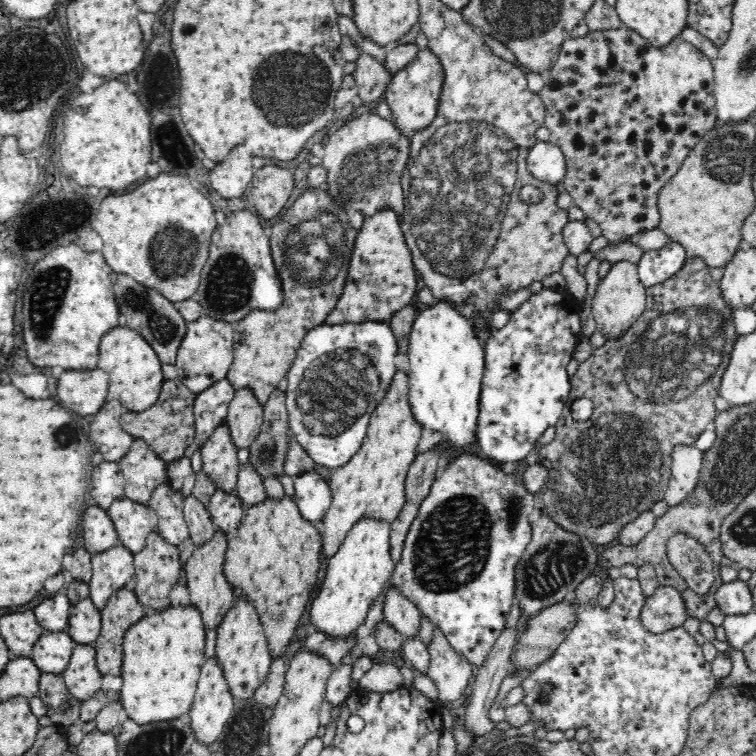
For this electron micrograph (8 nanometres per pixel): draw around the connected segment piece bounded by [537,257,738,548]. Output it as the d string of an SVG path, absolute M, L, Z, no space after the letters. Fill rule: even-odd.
M702 257L687 258L686 262L682 264L682 268L672 278L647 288L646 309L636 319L636 322L633 322L632 326L621 337L608 339L603 346L594 349L590 357L581 362L575 374L571 376L568 402L566 402L566 406L564 406L564 410L562 410L562 414L560 414L560 418L558 418L558 422L555 424L556 429L558 429L555 438L552 442L543 445L538 452L537 462L546 467L551 474L546 488L542 488L542 492L537 493L540 501L544 504L541 511L546 516L550 516L562 529L587 539L594 548L606 545L618 538L619 533L626 524L636 520L642 512L651 511L655 503L664 499L664 493L668 488L671 454L674 446L678 444L694 445L696 436L710 428L714 418L716 418L718 411L714 405L714 398L719 395L721 378L728 366L738 334L735 331L732 316L733 309L728 307L728 304L724 301L719 283L714 282L714 278L712 278L708 270L709 266ZM577 398L589 398L592 400L593 413L588 420L578 421L572 417L572 402Z

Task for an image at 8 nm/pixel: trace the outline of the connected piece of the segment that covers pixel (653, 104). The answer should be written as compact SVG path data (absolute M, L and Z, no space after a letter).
M620 28L608 31L590 31L582 38L573 33L564 40L552 68L544 70L540 75L544 80L544 88L539 92L546 107L544 126L550 131L550 142L557 144L565 155L566 178L562 182L565 192L572 197L572 204L582 209L585 218L595 220L602 230L601 234L612 243L627 240L637 232L643 233L646 230L657 228L660 222L658 196L661 188L674 174L680 171L681 165L686 161L692 148L695 148L696 144L700 142L700 138L718 124L715 97L713 96L714 71L711 61L680 36L672 40L672 43L666 47L657 48L631 29Z

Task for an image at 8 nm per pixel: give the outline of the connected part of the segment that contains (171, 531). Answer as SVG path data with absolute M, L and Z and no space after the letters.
M169 482L154 489L148 506L156 512L157 533L170 544L180 545L189 537L189 529L183 516L186 497L174 490Z

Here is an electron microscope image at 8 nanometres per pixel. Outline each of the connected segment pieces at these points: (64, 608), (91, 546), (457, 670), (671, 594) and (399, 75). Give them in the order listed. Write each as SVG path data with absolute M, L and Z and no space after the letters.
M56 594L52 598L46 598L42 604L34 608L34 614L43 629L53 632L66 632L70 618L71 602L67 595Z
M96 506L88 508L84 514L84 536L86 536L84 548L91 554L106 551L121 544L107 512Z
M435 624L434 628L432 643L427 646L430 666L426 675L435 682L443 706L459 704L468 690L472 665L450 647L440 628Z
M660 586L648 596L640 619L644 627L653 634L660 634L678 628L689 618L684 597L672 586Z
M429 49L420 51L408 66L394 74L384 97L391 109L391 121L400 133L408 130L415 133L433 123L443 84L444 71L441 63Z

